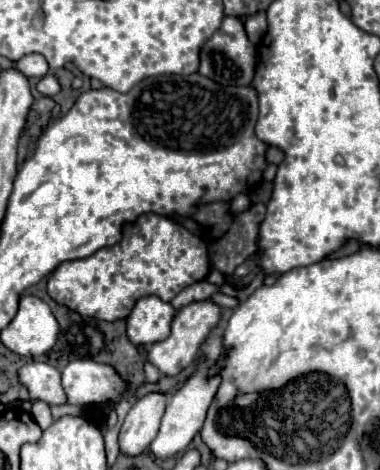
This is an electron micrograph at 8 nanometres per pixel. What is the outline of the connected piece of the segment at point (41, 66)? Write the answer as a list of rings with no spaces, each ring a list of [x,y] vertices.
[[[28,54],[24,58],[20,58],[16,62],[16,70],[20,70],[24,76],[36,76],[36,78],[42,78],[46,72],[48,72],[48,64],[44,60],[44,56],[40,54]]]

